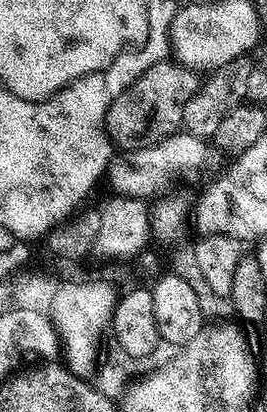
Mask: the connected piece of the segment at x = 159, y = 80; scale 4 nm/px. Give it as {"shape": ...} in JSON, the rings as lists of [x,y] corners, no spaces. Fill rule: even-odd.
{"shape":[[[166,60],[147,68],[147,72],[143,72],[143,76],[111,104],[107,129],[114,147],[121,152],[142,149],[180,131],[183,108],[187,108],[187,100],[195,96],[198,85],[198,71],[182,66],[176,60]]]}

